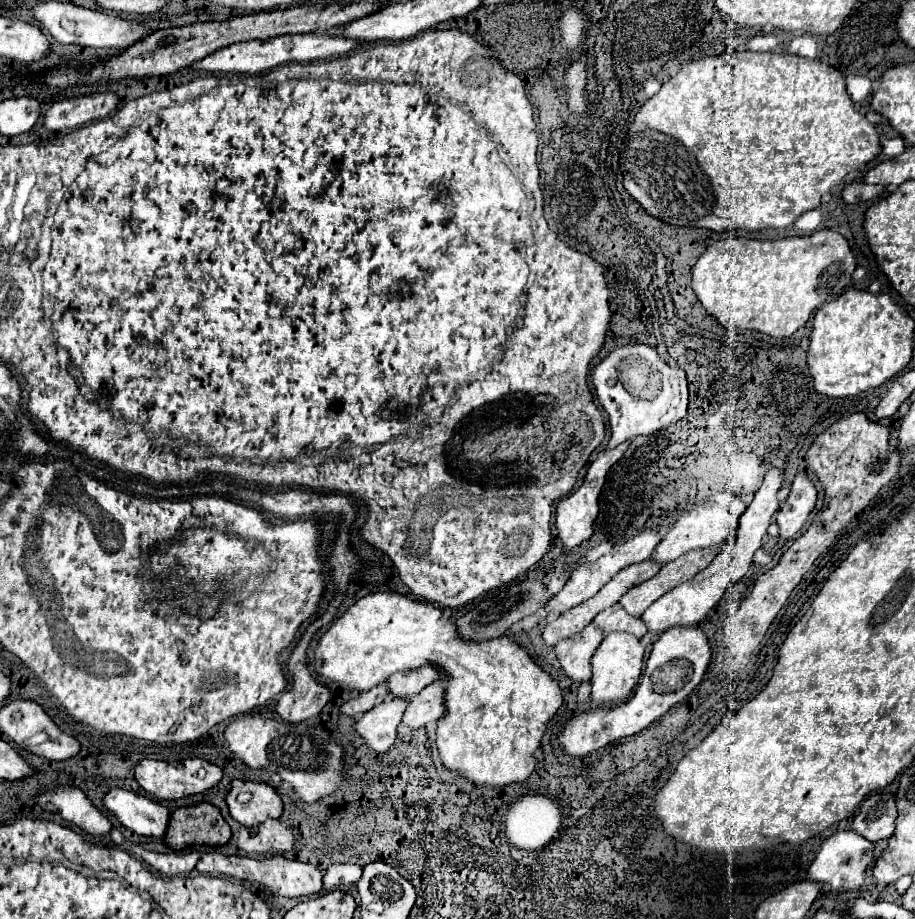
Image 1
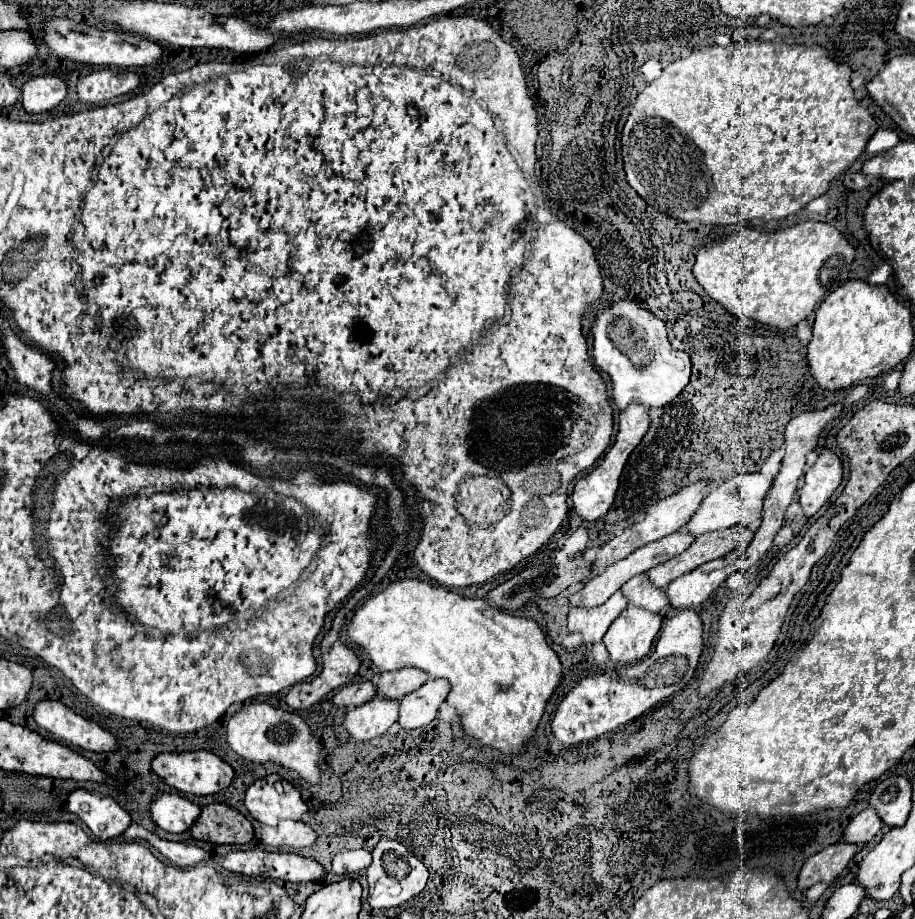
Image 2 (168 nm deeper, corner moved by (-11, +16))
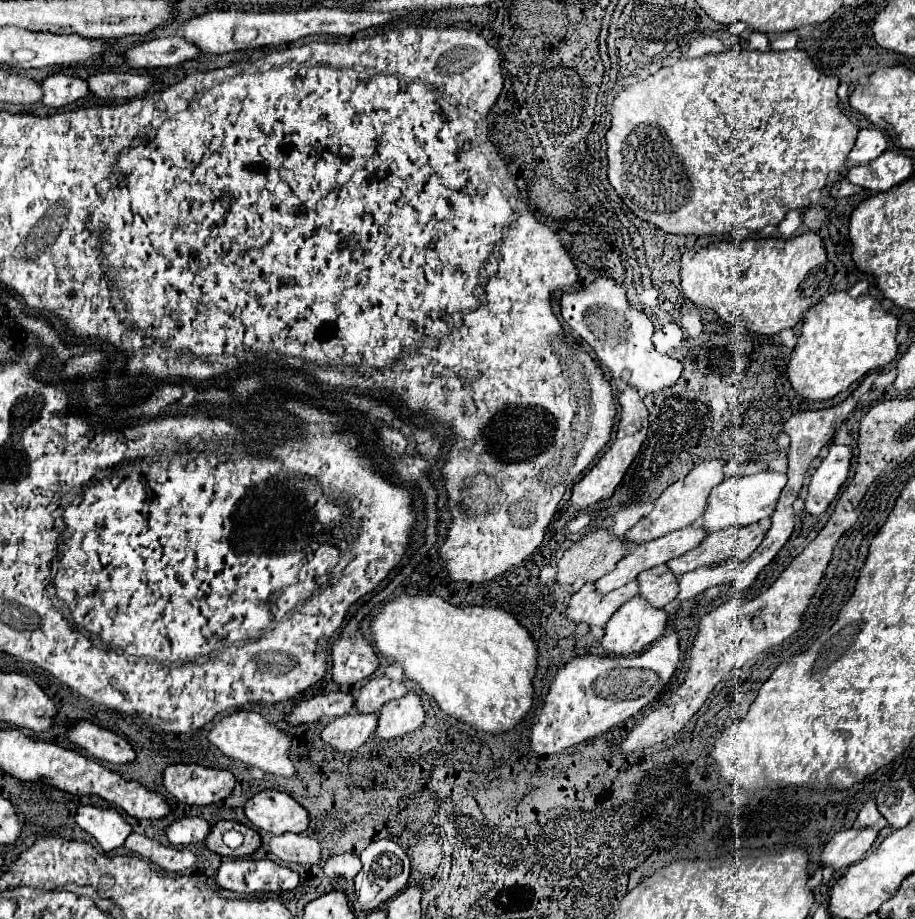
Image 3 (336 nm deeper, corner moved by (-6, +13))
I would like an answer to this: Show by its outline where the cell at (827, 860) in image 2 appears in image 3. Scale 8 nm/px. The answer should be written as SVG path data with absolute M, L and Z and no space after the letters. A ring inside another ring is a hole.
M852 827L836 833L824 847L822 865L832 865L834 869L850 867L864 857L864 853L874 845L876 837L878 831L874 827Z

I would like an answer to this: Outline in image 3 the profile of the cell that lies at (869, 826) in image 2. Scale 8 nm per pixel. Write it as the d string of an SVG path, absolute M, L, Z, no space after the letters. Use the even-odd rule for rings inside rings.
M868 801L868 803L864 803L864 807L858 813L858 825L860 827L872 827L872 825L876 825L878 817L880 817L880 813L876 809L876 801Z

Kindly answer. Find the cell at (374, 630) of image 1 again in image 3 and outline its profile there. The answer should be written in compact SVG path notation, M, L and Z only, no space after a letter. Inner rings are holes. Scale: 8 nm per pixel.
M400 595L398 599L390 601L388 605L382 607L380 615L372 621L372 635L374 635L374 643L378 647L378 651L386 657L392 657L396 663L400 663L404 667L404 673L410 681L418 683L422 687L424 693L428 693L430 697L434 697L434 701L438 703L438 707L456 717L458 721L464 721L472 727L476 727L478 731L486 731L486 733L504 733L504 731L510 731L514 725L518 725L526 713L530 711L532 707L532 695L534 695L534 689L532 689L532 679L534 679L534 673L536 673L536 657L538 657L538 649L536 649L536 643L532 641L532 637L528 635L528 631L504 609L486 609L486 607L454 607L446 601L442 601L440 597L436 595Z

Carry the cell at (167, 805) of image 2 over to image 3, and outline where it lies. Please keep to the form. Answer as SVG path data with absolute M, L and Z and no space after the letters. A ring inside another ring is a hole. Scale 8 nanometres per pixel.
M184 817L174 821L168 829L168 841L178 847L178 845L190 845L190 843L200 843L206 839L210 833L210 823L200 819L200 817Z

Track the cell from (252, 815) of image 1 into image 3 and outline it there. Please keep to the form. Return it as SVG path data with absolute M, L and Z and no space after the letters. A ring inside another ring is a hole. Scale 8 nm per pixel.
M262 791L254 795L246 807L246 817L258 827L272 835L302 833L308 827L308 813L290 795L278 791Z

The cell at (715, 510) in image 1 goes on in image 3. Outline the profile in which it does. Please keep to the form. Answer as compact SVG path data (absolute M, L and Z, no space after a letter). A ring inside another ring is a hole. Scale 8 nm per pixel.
M760 471L754 475L744 475L744 477L730 477L724 479L714 491L710 493L708 499L708 509L702 517L702 525L706 531L718 531L734 525L750 525L758 523L764 517L770 517L776 509L778 497L786 485L788 477L786 473L776 473L776 471Z

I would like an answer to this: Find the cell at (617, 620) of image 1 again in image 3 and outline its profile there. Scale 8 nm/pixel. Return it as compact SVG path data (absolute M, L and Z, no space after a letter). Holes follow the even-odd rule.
M666 565L642 571L638 575L638 583L640 583L640 595L658 609L662 609L678 595L678 577Z

